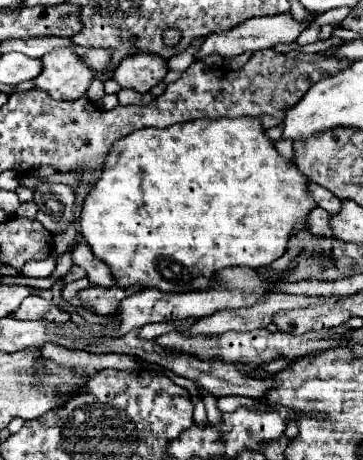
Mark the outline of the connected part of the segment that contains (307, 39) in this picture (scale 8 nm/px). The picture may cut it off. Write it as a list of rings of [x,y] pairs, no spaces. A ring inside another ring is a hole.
[[[312,25],[310,29],[302,31],[302,35],[296,39],[296,45],[308,45],[308,43],[316,43],[318,41],[318,31],[320,31],[320,25]]]

